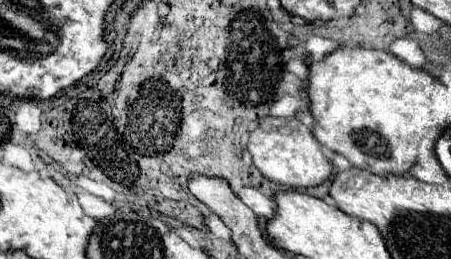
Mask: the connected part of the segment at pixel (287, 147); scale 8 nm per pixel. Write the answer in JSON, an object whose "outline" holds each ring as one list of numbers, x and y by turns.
{"outline":[[265,117,249,137,249,153,253,155,255,167,263,173,265,179,291,187,291,189,309,189,327,181,333,173,333,163,325,159,319,143,313,139,313,133,299,119,281,119]]}

